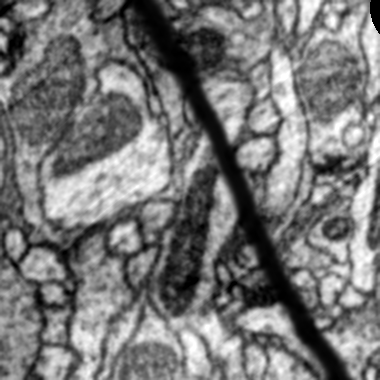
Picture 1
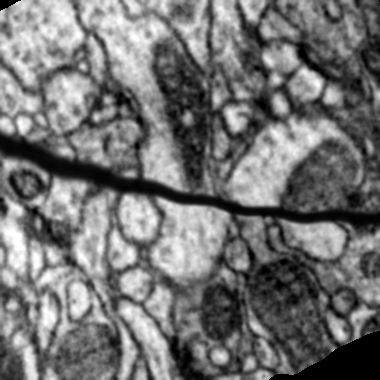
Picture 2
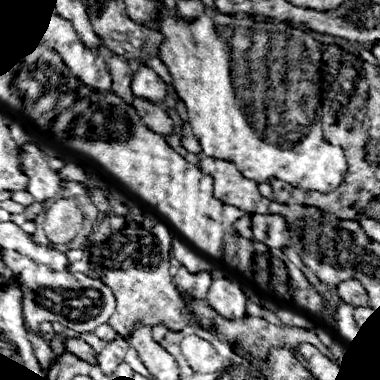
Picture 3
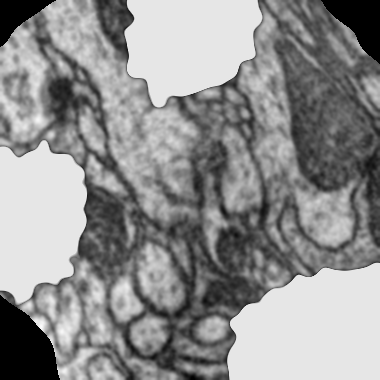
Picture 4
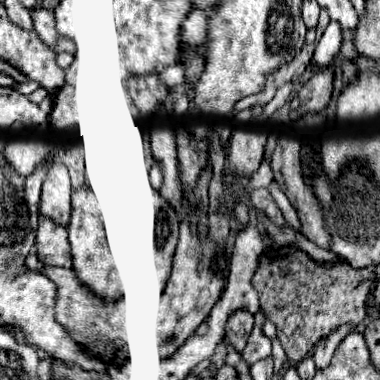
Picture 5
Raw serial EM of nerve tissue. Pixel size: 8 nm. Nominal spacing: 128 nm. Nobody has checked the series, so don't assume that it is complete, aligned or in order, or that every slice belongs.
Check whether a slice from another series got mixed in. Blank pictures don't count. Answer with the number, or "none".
none

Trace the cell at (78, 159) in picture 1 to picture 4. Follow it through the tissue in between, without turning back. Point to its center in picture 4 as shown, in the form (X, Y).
(309, 128)

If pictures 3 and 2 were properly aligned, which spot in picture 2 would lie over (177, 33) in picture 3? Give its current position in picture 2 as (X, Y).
(292, 89)

